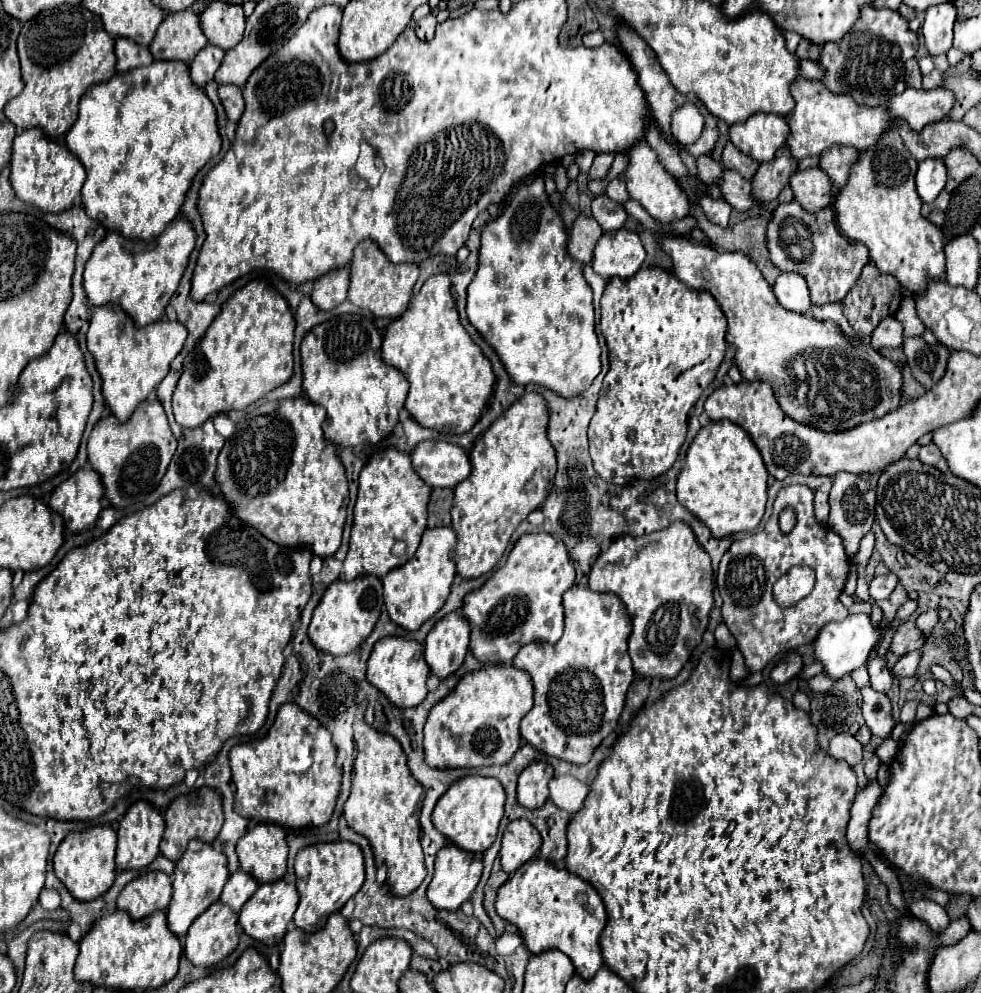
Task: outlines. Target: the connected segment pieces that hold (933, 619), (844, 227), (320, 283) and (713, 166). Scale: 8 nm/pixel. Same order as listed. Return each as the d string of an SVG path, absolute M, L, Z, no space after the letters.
M929 609L927 613L917 617L917 629L923 631L923 633L931 633L933 627L937 625L937 621L939 621L937 619L937 609Z
M887 133L875 147L861 153L833 209L843 235L869 249L869 259L875 261L879 273L893 275L903 289L917 297L925 293L929 281L945 279L945 237L921 215L923 203L915 191L915 169L917 161L903 149L899 135Z
M335 269L323 277L319 277L313 283L313 293L311 293L311 301L315 301L315 305L323 311L329 311L333 307L337 307L339 303L343 303L347 299L347 289L349 289L351 277L349 277L349 269Z
M710 155L697 158L698 176L706 185L718 185L722 177L721 164L714 161Z

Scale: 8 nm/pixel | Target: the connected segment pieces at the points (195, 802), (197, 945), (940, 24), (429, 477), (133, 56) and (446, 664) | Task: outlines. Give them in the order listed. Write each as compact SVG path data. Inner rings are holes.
M211 787L193 789L191 793L175 797L171 801L171 805L165 809L163 817L165 817L165 833L163 833L163 841L161 841L161 853L167 859L177 861L183 855L183 851L187 849L187 843L191 839L201 839L201 841L211 843L217 837L217 833L219 833L219 829L223 825L221 797Z
M217 901L201 913L185 933L185 957L193 965L211 967L229 957L237 941L237 913Z
M951 3L933 5L925 11L923 35L929 55L941 55L951 49L953 25L957 21L957 9Z
M421 441L413 455L417 475L431 487L455 487L471 473L471 461L463 447L445 441Z
M117 37L115 39L115 55L117 55L117 71L129 71L133 67L141 67L141 65L149 65L153 61L151 51L131 39L123 39Z
M457 611L437 621L425 641L425 661L433 675L445 679L461 667L469 647L469 631L469 621Z

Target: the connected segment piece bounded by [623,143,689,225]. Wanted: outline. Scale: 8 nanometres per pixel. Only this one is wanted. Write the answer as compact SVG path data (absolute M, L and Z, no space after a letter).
M641 143L641 145L635 145L627 155L629 155L629 167L623 173L623 177L627 181L629 197L637 199L641 203L641 207L661 225L669 225L673 221L681 221L683 217L687 217L689 215L689 199L677 185L675 177L671 177L663 169L663 165L657 159L657 153L647 143Z

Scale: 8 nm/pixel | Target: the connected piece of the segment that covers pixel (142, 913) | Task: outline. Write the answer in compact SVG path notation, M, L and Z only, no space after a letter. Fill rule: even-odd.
M145 871L127 883L117 897L117 909L127 911L133 919L143 919L153 911L167 909L171 901L171 877L161 871Z

